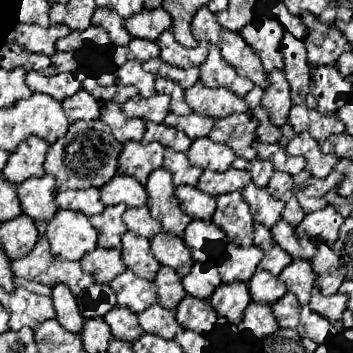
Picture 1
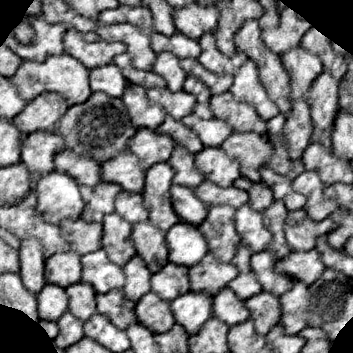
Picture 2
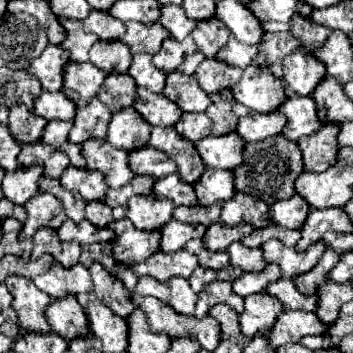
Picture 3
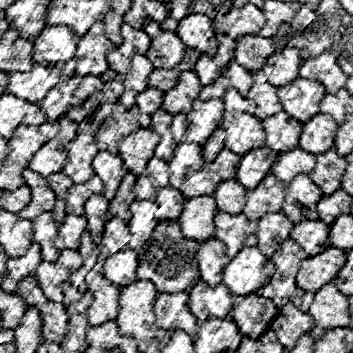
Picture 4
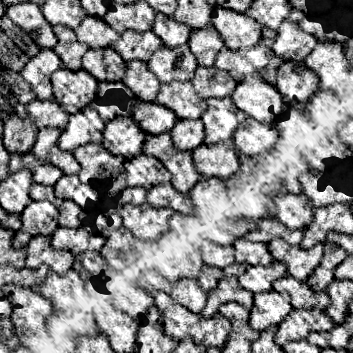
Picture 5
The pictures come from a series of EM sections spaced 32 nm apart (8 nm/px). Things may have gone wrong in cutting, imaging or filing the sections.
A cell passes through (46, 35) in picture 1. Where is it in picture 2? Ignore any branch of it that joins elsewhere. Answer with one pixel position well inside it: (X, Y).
(86, 1)

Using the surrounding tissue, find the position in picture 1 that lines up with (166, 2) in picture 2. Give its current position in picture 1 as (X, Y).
(114, 14)

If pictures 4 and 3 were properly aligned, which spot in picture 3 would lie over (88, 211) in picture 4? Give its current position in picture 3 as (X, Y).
(221, 246)

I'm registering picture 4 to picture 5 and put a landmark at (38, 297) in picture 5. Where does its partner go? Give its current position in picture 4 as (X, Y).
(89, 27)

